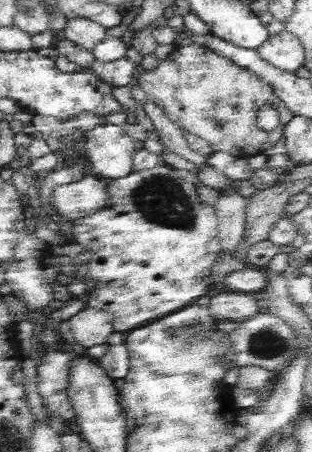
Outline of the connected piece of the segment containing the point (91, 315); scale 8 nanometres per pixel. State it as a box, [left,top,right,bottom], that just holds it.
[69,307,114,349]

